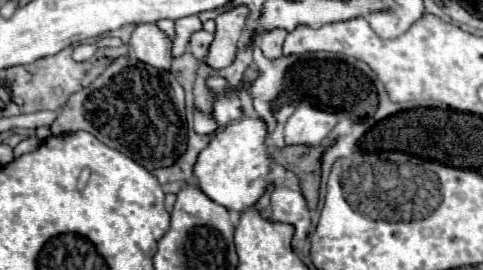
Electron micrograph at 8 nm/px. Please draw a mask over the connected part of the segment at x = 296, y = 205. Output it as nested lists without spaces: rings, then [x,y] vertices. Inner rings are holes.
[[[274,179],[274,181],[276,181],[276,191],[272,193],[272,203],[268,207],[268,215],[274,221],[292,223],[296,227],[292,245],[298,247],[298,243],[304,241],[310,231],[310,209],[306,205],[306,199],[302,193],[286,189],[280,179]]]

